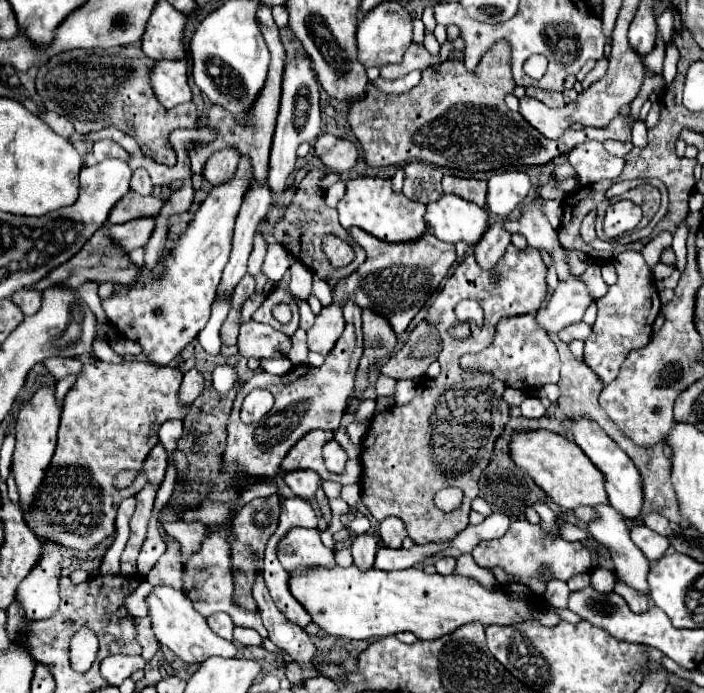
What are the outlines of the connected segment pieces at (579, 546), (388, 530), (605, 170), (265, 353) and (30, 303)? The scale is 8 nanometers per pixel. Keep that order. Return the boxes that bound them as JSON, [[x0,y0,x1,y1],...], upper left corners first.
[[473,521,591,595],[379,517,407,549],[567,141,625,185],[237,321,291,359],[11,287,41,315]]

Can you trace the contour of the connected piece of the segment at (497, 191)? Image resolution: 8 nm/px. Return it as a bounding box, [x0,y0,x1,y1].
[487,171,531,217]

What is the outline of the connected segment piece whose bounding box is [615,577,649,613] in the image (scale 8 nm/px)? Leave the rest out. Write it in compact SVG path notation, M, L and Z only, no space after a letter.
M619 577L615 579L615 593L619 593L619 595L627 601L627 605L631 607L631 611L635 611L635 613L643 613L643 611L649 609L649 599L647 599L647 595L635 591L635 589L629 587L627 583L623 583Z

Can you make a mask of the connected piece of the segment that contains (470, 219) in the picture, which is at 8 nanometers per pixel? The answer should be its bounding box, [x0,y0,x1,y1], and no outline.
[425,193,489,245]

